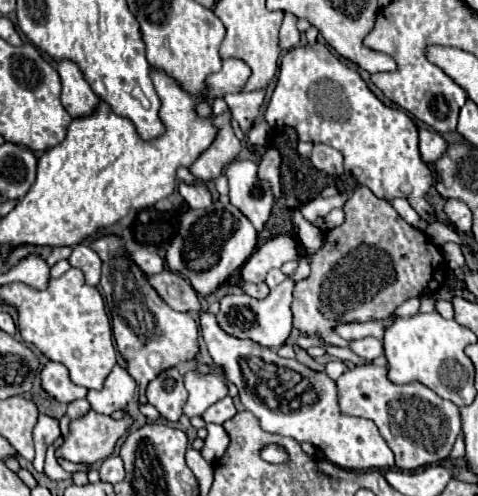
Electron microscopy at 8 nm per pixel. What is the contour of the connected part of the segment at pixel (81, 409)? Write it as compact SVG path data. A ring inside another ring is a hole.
M77 399L77 401L69 403L69 407L67 407L67 415L69 415L71 419L81 419L89 409L91 409L91 405L87 403L87 399Z

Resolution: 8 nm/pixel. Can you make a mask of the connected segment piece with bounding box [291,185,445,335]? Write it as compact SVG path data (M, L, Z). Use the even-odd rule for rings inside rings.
M359 185L350 194L343 209L346 214L343 225L325 233L325 245L311 257L311 275L297 283L293 291L293 327L307 335L321 335L325 329L335 329L343 323L383 319L391 315L403 301L407 301L409 295L435 293L443 283L443 259L441 267L433 267L429 239L405 223L389 201L379 199L370 189Z

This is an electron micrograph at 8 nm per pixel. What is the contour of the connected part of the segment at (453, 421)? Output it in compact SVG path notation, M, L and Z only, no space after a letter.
M357 365L349 369L345 375L337 379L339 387L339 407L345 415L355 415L355 417L365 417L371 419L377 427L381 437L387 441L391 451L395 453L395 467L401 471L415 471L419 467L439 463L449 459L453 443L457 435L461 433L461 419L459 419L459 409L447 401L441 399L437 393L427 389L421 383L407 383L407 385L395 385L387 379L387 367L377 367L377 365Z

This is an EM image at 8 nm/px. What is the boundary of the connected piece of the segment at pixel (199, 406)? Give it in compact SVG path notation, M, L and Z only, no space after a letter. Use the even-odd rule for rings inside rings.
M189 371L185 373L185 389L189 391L189 397L183 407L183 413L187 417L203 415L207 407L211 407L227 395L225 377L221 371L217 375L201 375Z

